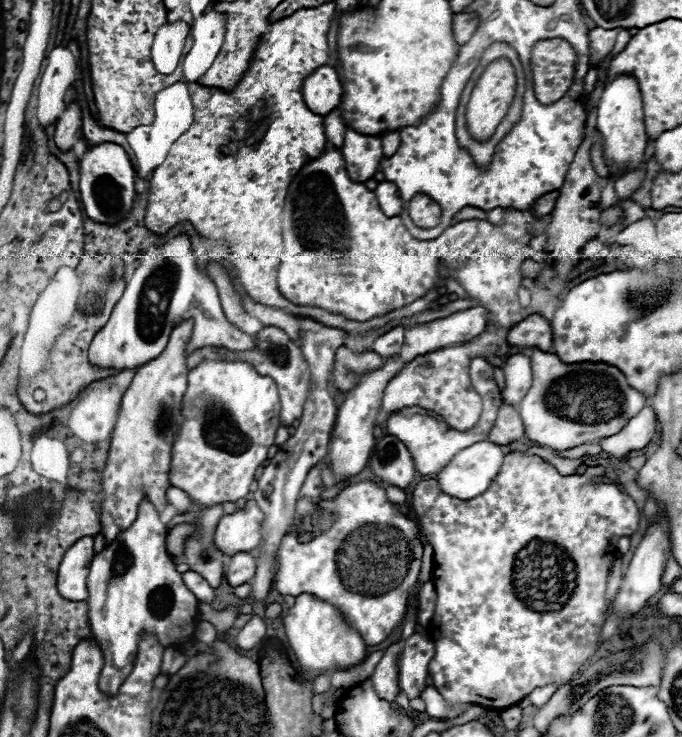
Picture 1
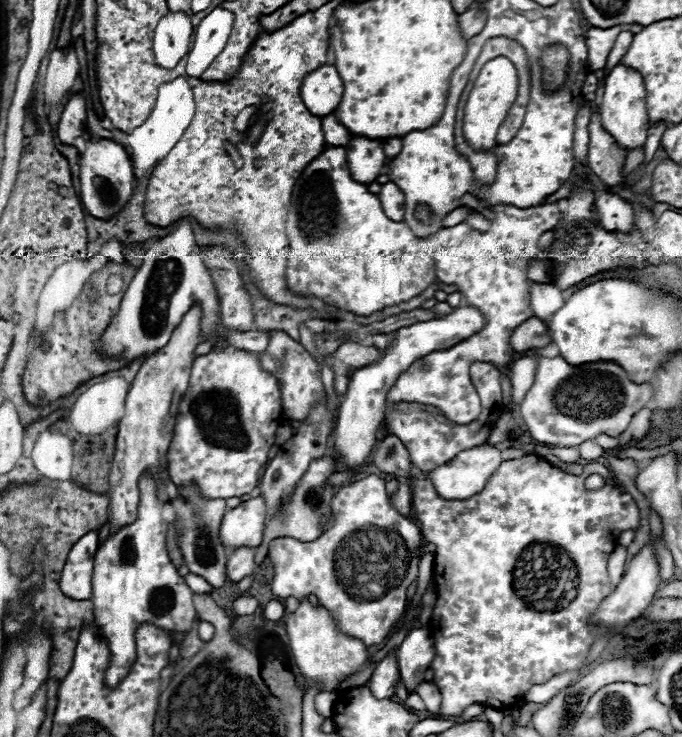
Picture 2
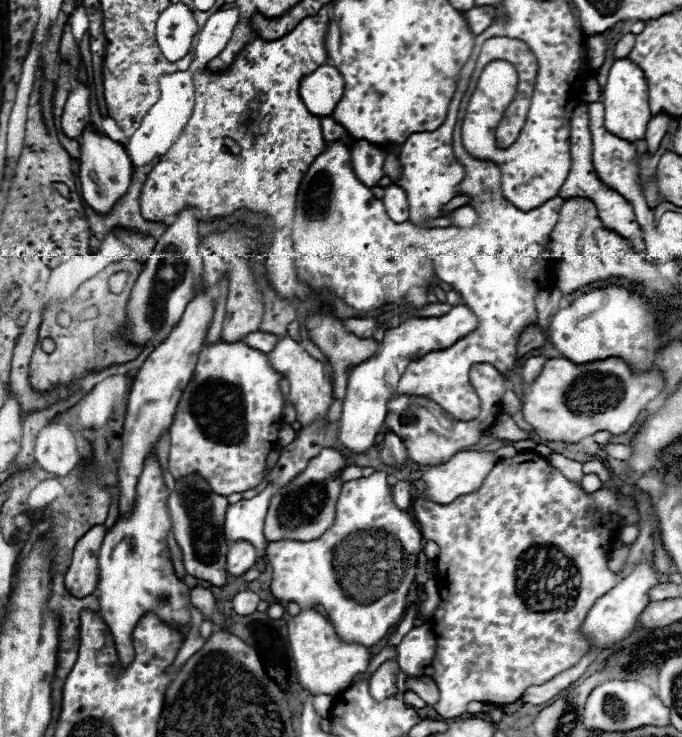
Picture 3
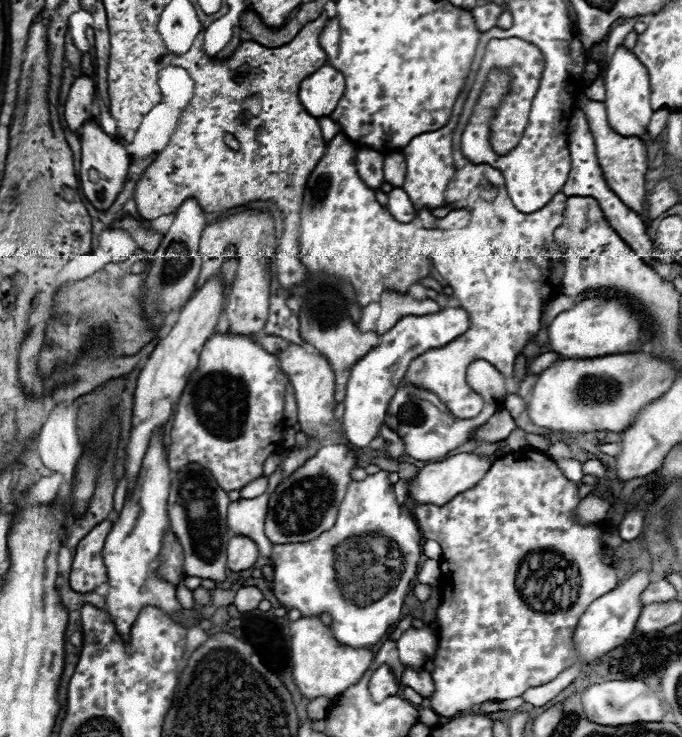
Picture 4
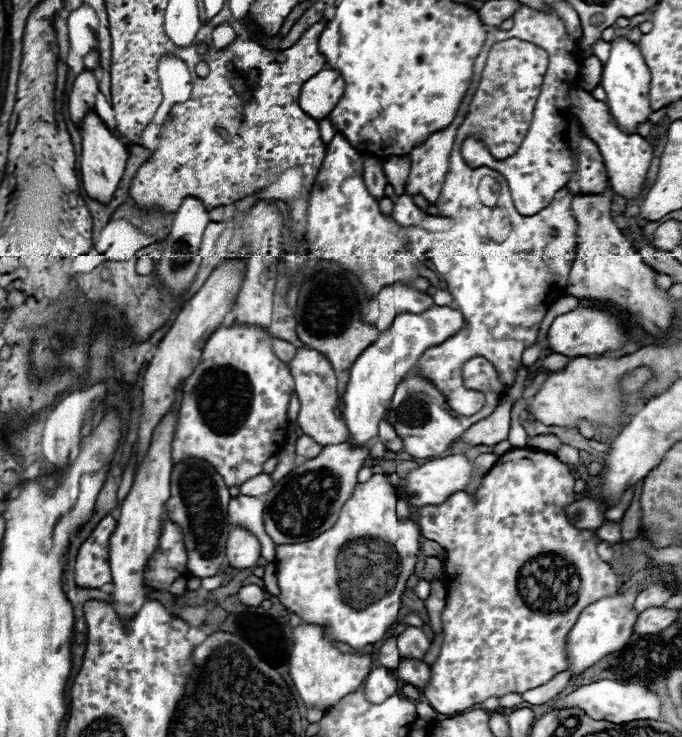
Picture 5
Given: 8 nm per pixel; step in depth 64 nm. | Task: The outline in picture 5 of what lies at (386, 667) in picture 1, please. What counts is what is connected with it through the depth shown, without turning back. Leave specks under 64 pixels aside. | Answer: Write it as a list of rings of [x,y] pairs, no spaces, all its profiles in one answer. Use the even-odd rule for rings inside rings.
[[[384,666],[374,668],[374,670],[368,674],[366,682],[364,682],[366,700],[372,702],[372,704],[384,702],[388,696],[396,694],[396,690],[398,690],[398,680],[396,680],[396,676],[394,676],[388,668],[384,668]]]

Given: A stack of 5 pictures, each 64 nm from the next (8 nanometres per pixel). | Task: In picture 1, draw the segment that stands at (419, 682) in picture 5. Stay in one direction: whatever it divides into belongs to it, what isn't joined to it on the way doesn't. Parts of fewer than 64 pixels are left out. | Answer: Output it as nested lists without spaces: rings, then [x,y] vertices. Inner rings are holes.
[[[434,686],[424,688],[420,698],[426,702],[426,714],[430,718],[440,718],[440,720],[452,720],[472,706],[472,704],[464,704],[464,706],[458,706],[458,708],[448,708],[448,704],[444,702],[444,698],[440,696],[440,692]]]

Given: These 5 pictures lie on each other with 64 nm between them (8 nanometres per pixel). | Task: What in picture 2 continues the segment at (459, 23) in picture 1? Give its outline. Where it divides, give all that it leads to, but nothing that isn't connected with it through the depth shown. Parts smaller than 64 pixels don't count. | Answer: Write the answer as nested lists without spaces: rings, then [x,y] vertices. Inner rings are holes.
[[[472,8],[472,10],[464,12],[464,14],[460,14],[458,20],[460,20],[460,30],[462,30],[462,34],[464,34],[466,38],[476,36],[476,32],[482,32],[482,28],[484,28],[484,24],[486,24],[486,18],[488,18],[488,16],[484,16],[484,10],[482,10],[482,8]]]

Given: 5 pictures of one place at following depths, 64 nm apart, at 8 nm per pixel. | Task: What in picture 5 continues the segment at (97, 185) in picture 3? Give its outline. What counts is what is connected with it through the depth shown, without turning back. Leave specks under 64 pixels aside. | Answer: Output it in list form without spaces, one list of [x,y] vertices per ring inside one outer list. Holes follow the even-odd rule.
[[[90,110],[88,116],[84,116],[84,120],[80,122],[80,130],[82,130],[82,156],[80,156],[80,172],[82,172],[82,184],[84,190],[90,198],[108,204],[112,200],[114,190],[118,188],[118,182],[124,174],[126,168],[126,160],[128,160],[128,148],[122,144],[122,140],[118,136],[114,136],[106,124],[102,122],[102,118]]]

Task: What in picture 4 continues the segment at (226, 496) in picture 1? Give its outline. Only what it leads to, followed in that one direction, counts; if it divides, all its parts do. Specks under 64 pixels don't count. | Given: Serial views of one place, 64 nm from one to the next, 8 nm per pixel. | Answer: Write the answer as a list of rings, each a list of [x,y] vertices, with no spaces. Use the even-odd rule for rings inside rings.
[[[218,332],[208,338],[200,352],[198,368],[188,378],[188,384],[178,400],[172,418],[172,444],[168,452],[168,466],[176,472],[188,462],[198,462],[212,472],[222,490],[240,490],[248,482],[260,478],[264,460],[280,446],[284,432],[284,402],[290,378],[280,368],[274,354],[256,344],[254,334]]]

